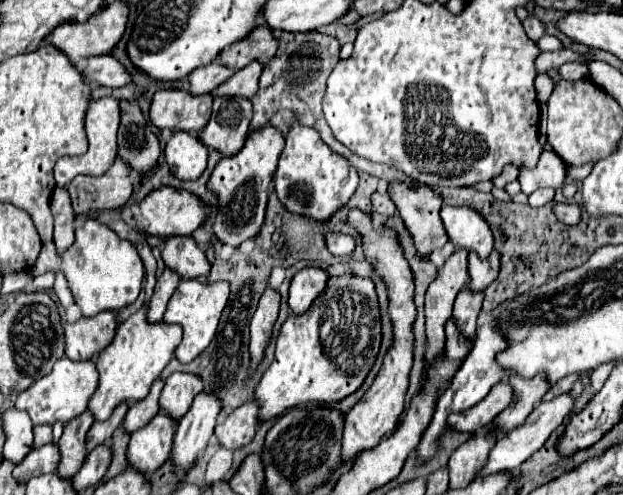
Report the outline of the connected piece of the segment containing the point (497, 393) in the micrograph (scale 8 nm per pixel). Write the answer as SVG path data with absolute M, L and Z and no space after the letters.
M503 379L489 391L489 395L483 401L473 405L469 411L449 415L449 429L475 433L483 427L489 427L489 423L511 403L511 399L513 399L511 385L507 383L507 379Z

